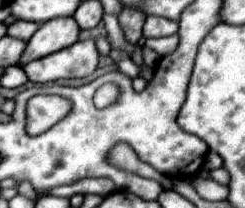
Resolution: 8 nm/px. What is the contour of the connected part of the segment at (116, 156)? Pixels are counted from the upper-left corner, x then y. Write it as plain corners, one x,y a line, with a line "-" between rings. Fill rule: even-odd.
117,145
111,153
111,163
117,163
117,167
125,167
127,171
133,171
141,177
147,177
147,179
157,179
165,189
171,189
171,179
167,179
165,175
161,175
159,171
153,171
151,165
143,163
137,159
137,155
131,153
133,149
125,147
125,145

